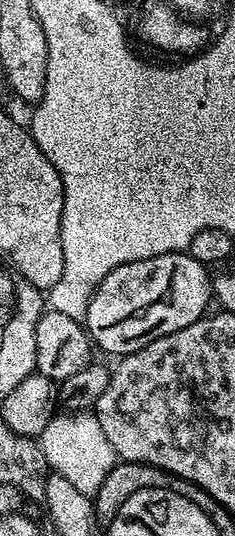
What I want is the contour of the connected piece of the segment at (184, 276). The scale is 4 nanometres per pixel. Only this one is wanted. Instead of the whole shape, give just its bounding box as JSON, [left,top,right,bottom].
[84,251,212,358]

